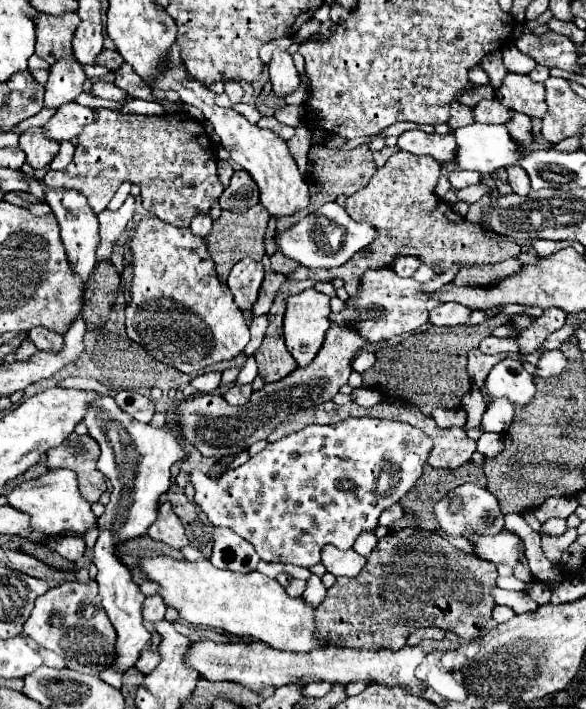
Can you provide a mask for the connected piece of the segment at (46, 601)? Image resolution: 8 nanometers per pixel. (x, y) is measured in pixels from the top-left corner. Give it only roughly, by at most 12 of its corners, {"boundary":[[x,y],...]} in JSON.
{"boundary":[[96,581],[40,595],[24,633],[68,669],[100,677],[116,631]]}

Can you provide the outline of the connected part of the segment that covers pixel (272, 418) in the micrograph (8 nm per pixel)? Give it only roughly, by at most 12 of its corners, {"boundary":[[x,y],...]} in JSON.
{"boundary":[[332,325],[308,367],[254,391],[176,403],[204,457],[236,455],[340,391],[368,345]]}

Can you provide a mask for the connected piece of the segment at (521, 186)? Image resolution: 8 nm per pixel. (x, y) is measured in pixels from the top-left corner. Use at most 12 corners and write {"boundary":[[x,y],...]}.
{"boundary":[[516,165],[508,167],[508,183],[518,195],[528,195],[528,173]]}

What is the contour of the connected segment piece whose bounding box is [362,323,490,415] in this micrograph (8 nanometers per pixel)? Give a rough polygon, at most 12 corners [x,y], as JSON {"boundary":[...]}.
{"boundary":[[488,323],[430,327],[376,351],[364,383],[424,415],[460,407]]}

